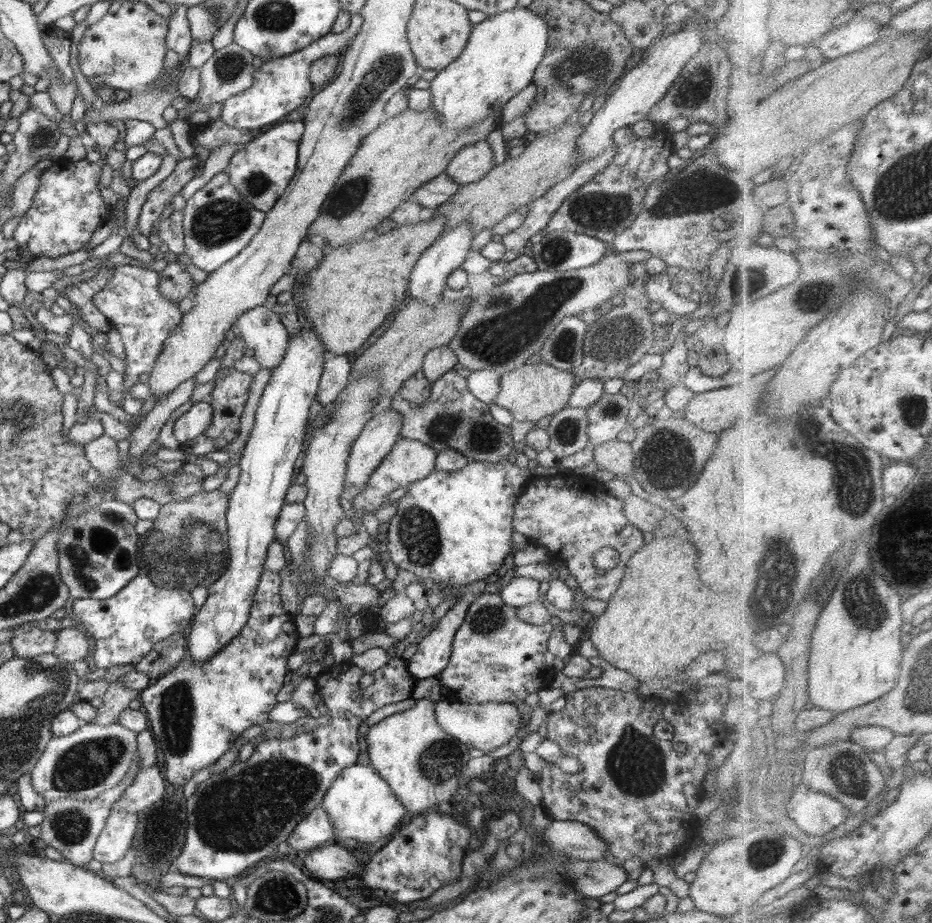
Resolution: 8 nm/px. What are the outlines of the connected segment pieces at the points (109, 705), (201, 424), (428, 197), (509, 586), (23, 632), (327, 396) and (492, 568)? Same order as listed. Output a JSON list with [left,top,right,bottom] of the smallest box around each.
[[92,680,139,726],[172,400,212,448],[409,172,460,210],[499,574,541,609],[10,623,57,659],[318,355,353,406],[386,459,570,587]]

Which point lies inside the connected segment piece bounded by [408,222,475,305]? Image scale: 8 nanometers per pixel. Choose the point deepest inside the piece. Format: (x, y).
(448, 253)

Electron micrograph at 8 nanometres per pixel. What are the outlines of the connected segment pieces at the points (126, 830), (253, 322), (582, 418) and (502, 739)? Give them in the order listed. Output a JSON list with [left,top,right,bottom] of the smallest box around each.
[[93,811,138,862],[234,304,290,369],[547,407,590,459],[435,699,522,753]]

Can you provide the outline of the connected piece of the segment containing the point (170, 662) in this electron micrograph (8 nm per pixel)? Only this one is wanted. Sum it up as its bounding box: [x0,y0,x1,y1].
[134,632,187,680]

